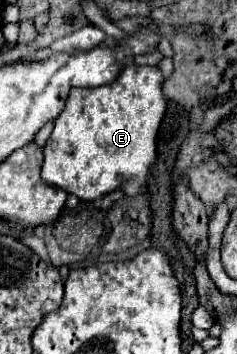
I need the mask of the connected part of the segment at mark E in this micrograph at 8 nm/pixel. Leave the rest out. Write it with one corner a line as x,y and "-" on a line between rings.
128,63
122,75
104,87
96,89
72,89
66,101
64,111
54,123
50,139
44,147
44,163
42,163
42,179
48,185
64,189
70,195
76,195
82,201
96,201
114,191
122,191
124,195
142,195
148,187
148,177
156,163
156,139
162,117
166,113
166,103
162,95
162,73
156,67
138,67

